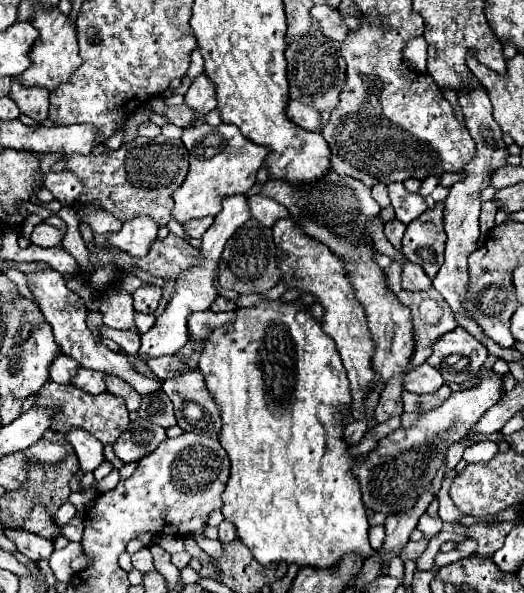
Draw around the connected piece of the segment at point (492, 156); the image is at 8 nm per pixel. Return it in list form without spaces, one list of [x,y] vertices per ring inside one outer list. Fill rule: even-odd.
[[[480,85],[474,91],[458,93],[458,101],[460,101],[462,111],[464,111],[466,127],[476,143],[476,159],[472,159],[472,163],[468,163],[468,167],[464,167],[464,179],[460,179],[458,183],[454,183],[450,187],[450,193],[444,201],[444,229],[448,235],[446,253],[444,253],[446,261],[440,267],[438,275],[434,277],[432,285],[436,291],[442,293],[442,297],[446,299],[446,303],[450,305],[450,309],[454,313],[462,313],[464,317],[470,317],[464,303],[466,303],[466,291],[468,291],[468,255],[478,249],[476,241],[480,237],[480,229],[478,229],[480,191],[486,189],[490,185],[492,175],[500,167],[506,165],[508,149],[502,141],[502,131],[500,131],[498,123],[492,119],[492,105],[490,105],[488,93]]]

